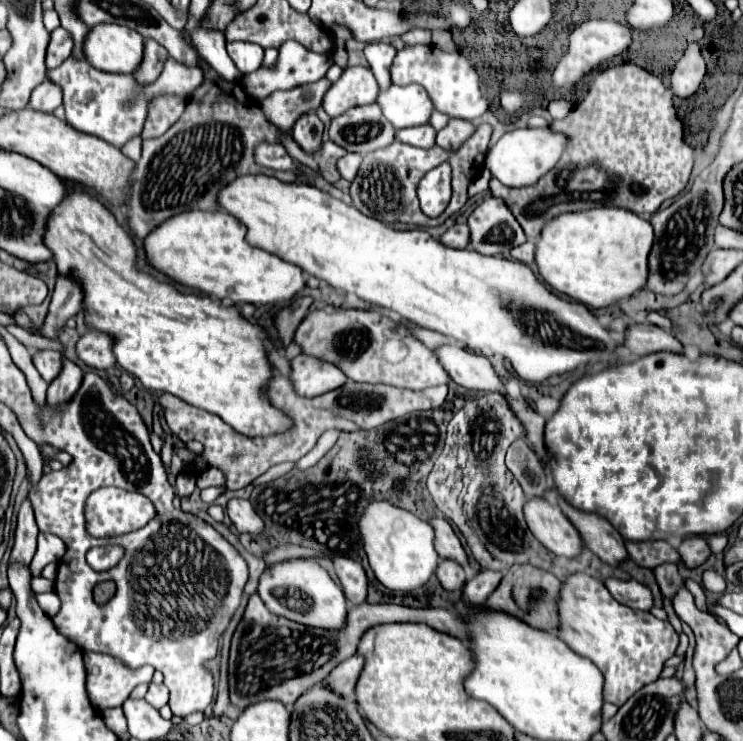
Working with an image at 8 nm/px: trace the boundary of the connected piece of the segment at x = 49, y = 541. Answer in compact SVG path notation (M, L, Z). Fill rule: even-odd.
M40 533L38 535L38 551L36 551L32 565L30 565L32 575L38 577L44 565L48 565L52 561L60 561L64 551L66 551L66 545L60 537L56 537L52 533Z

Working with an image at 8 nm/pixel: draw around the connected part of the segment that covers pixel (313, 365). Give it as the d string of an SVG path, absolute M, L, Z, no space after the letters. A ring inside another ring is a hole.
M302 353L296 359L292 359L290 381L294 383L300 395L316 397L334 391L336 387L342 387L348 381L348 377L342 373L340 367Z

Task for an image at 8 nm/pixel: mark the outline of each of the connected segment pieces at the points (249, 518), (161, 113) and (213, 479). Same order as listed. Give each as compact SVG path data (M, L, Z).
M230 499L226 513L238 533L262 533L264 529L264 523L260 523L260 517L256 515L256 511L252 511L250 501L246 499Z
M160 95L150 101L148 115L144 121L144 139L154 139L166 133L170 125L178 121L186 103L176 95Z
M210 467L206 471L202 471L198 475L198 487L200 489L206 489L206 487L220 487L222 491L226 491L226 477L220 469L216 467Z

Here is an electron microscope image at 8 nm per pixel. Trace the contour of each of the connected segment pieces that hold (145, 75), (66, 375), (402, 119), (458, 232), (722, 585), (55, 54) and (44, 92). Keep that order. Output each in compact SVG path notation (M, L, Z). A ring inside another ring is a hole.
M144 39L144 57L140 67L134 71L134 79L140 87L150 85L162 71L162 65L168 57L168 51L164 51L164 47L160 47L154 39Z
M64 357L62 371L48 385L48 397L46 397L48 403L58 405L60 401L68 401L78 391L80 383L82 383L82 375L84 375L82 369Z
M392 85L388 91L380 91L378 101L384 117L396 129L426 125L434 111L432 99L420 85Z
M466 223L462 225L454 225L450 227L442 237L440 241L448 247L454 247L454 249L466 249L470 245L470 229Z
M703 574L702 585L706 590L713 591L714 593L723 593L726 589L726 581L724 577L718 574Z
M56 27L52 31L52 39L48 45L48 53L46 53L46 67L54 69L58 67L66 57L70 57L74 47L72 35L68 35L68 31L64 27Z
M44 81L40 83L30 97L30 107L36 111L44 111L44 113L52 113L56 107L62 105L62 89L52 83L52 81Z

